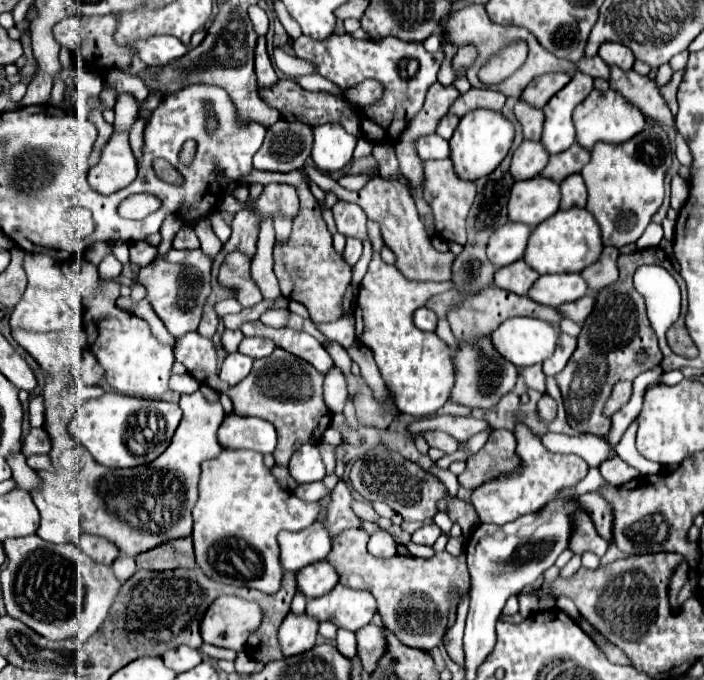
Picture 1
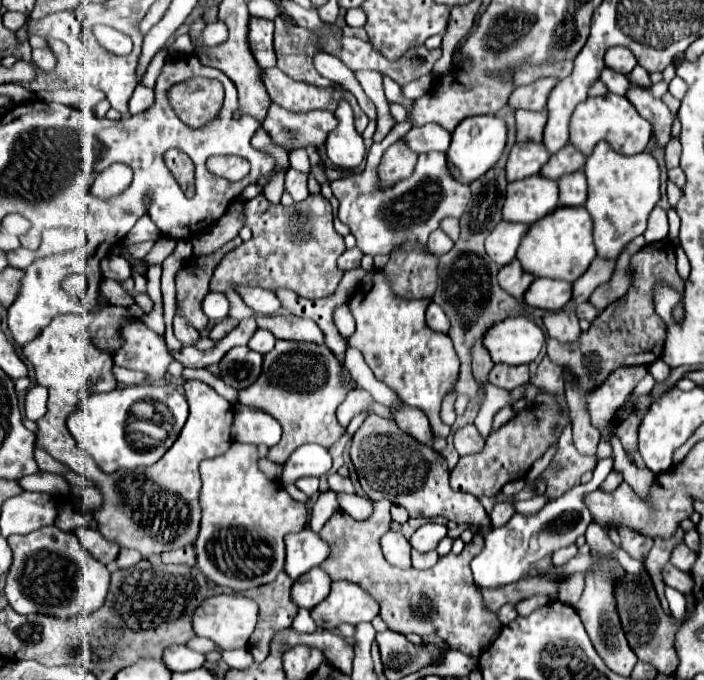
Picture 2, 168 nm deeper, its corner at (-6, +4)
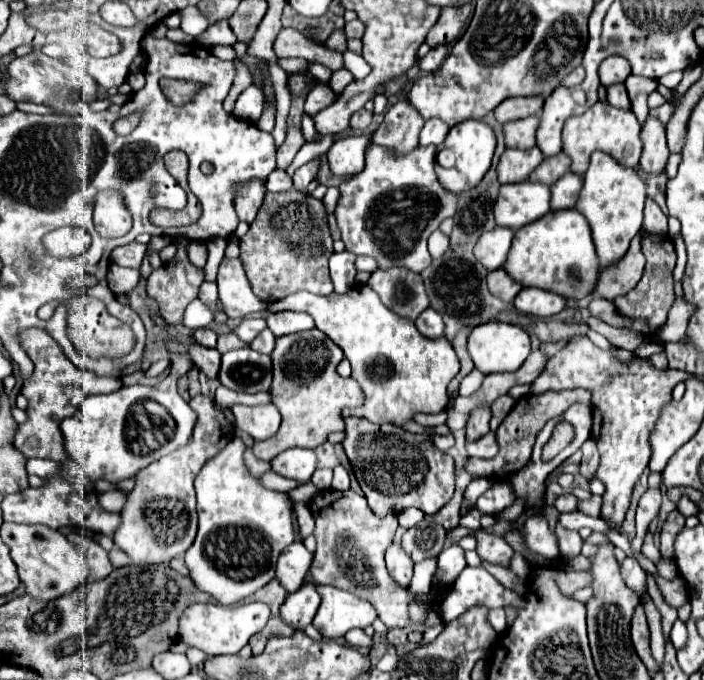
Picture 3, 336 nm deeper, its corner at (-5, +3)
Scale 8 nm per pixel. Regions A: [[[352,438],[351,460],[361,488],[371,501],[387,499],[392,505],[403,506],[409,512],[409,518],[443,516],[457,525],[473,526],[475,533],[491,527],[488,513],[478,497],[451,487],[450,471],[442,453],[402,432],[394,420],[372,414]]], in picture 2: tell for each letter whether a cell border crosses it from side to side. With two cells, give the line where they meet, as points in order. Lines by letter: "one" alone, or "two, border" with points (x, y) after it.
A: one

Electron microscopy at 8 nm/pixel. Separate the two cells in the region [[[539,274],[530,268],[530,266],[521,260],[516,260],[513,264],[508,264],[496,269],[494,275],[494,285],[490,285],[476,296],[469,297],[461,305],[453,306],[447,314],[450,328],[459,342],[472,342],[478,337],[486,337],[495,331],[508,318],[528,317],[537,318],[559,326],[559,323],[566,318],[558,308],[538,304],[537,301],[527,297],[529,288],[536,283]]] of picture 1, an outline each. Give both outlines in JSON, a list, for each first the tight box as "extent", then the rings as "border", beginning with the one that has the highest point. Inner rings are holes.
[{"extent":[494,259,539,296],"border":[[[521,259],[496,269],[494,285],[505,289],[506,292],[526,296],[529,288],[532,288],[533,283],[536,283],[537,278],[539,278],[539,274]]]},{"extent":[446,285,566,342],"border":[[[490,285],[489,288],[477,293],[476,296],[469,297],[469,300],[464,301],[461,305],[453,306],[446,319],[449,321],[450,328],[457,341],[472,342],[478,337],[486,337],[492,334],[508,318],[521,316],[537,318],[556,326],[559,326],[559,323],[566,318],[558,308],[538,304],[537,301],[531,300],[527,295],[519,296],[517,293],[506,292],[505,289],[501,289],[496,285]]]}]

